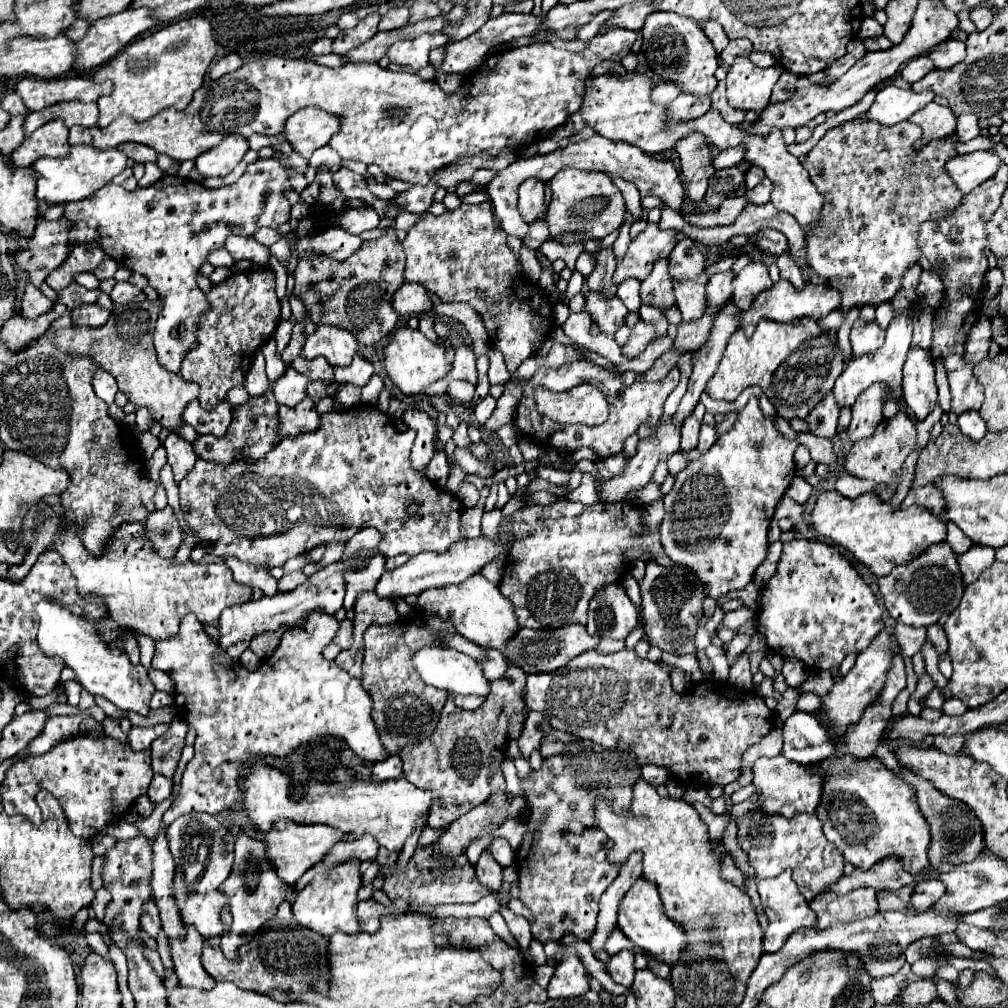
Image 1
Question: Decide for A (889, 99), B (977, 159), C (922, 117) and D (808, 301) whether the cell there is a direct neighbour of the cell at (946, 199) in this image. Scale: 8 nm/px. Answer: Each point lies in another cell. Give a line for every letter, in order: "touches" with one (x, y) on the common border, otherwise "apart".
A: touches (882, 123)
B: touches (951, 176)
C: touches (920, 135)
D: touches (837, 291)

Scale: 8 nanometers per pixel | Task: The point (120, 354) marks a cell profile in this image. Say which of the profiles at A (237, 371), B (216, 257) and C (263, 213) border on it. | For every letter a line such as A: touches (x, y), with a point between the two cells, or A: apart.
A: touches (191, 381)
B: apart
C: touches (156, 353)

